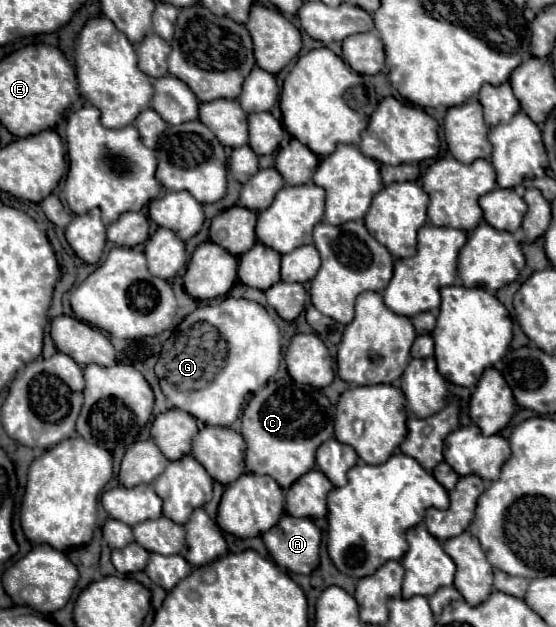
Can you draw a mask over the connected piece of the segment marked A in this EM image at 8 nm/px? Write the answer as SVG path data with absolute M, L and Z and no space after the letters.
M283 514L277 526L263 534L263 542L273 560L295 574L311 574L319 566L321 530L311 518Z

